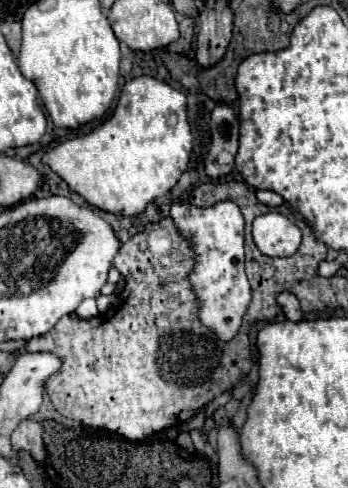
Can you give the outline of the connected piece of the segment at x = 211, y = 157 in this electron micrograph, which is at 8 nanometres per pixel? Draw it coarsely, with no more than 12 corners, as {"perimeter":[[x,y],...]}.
{"perimeter":[[219,104],[209,116],[209,178],[227,176],[239,146],[239,116]]}

